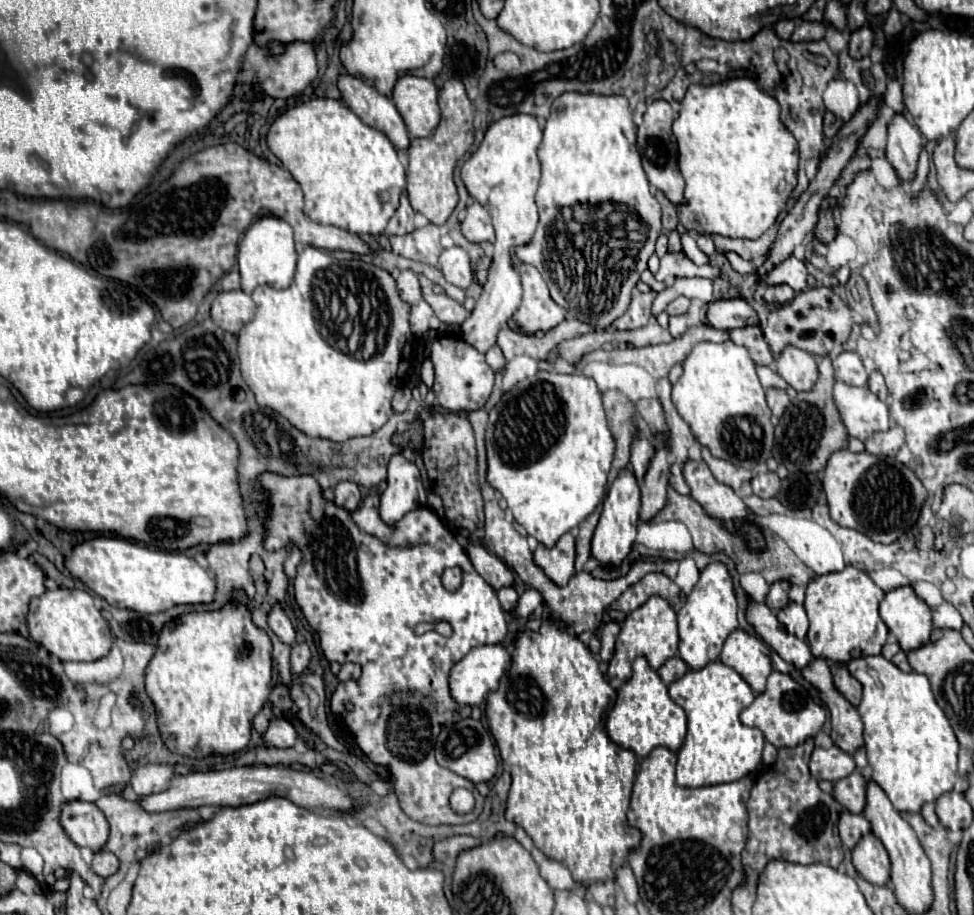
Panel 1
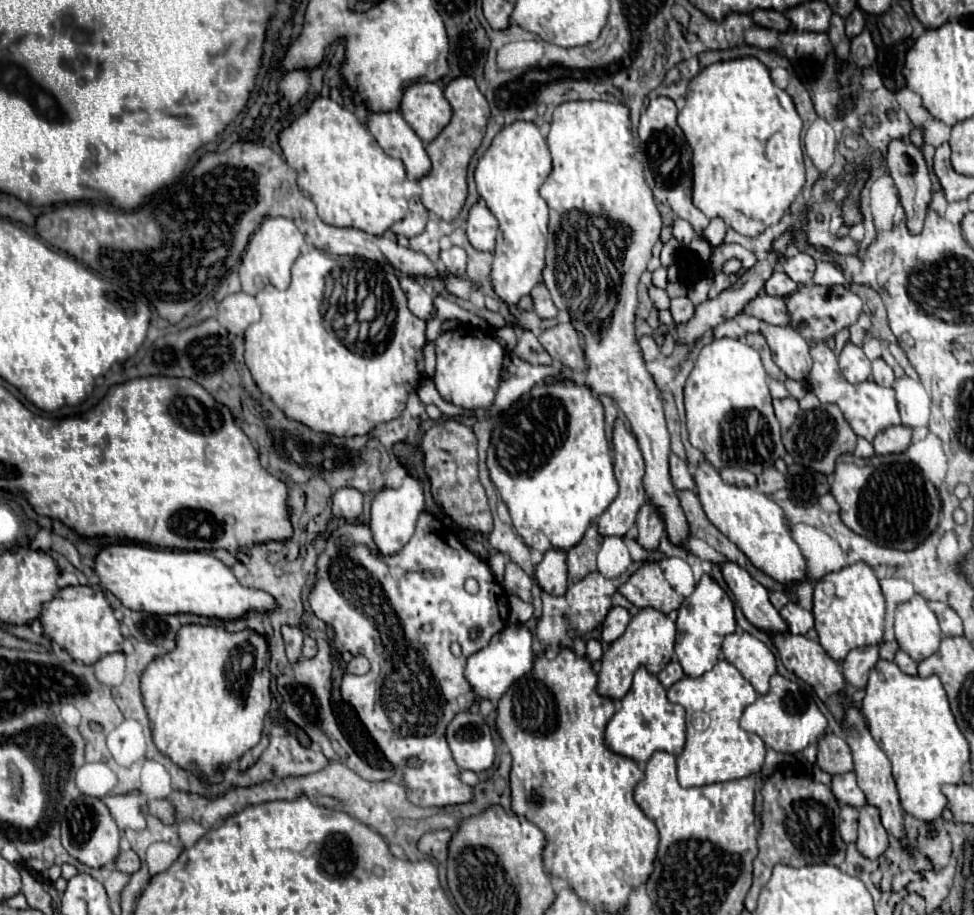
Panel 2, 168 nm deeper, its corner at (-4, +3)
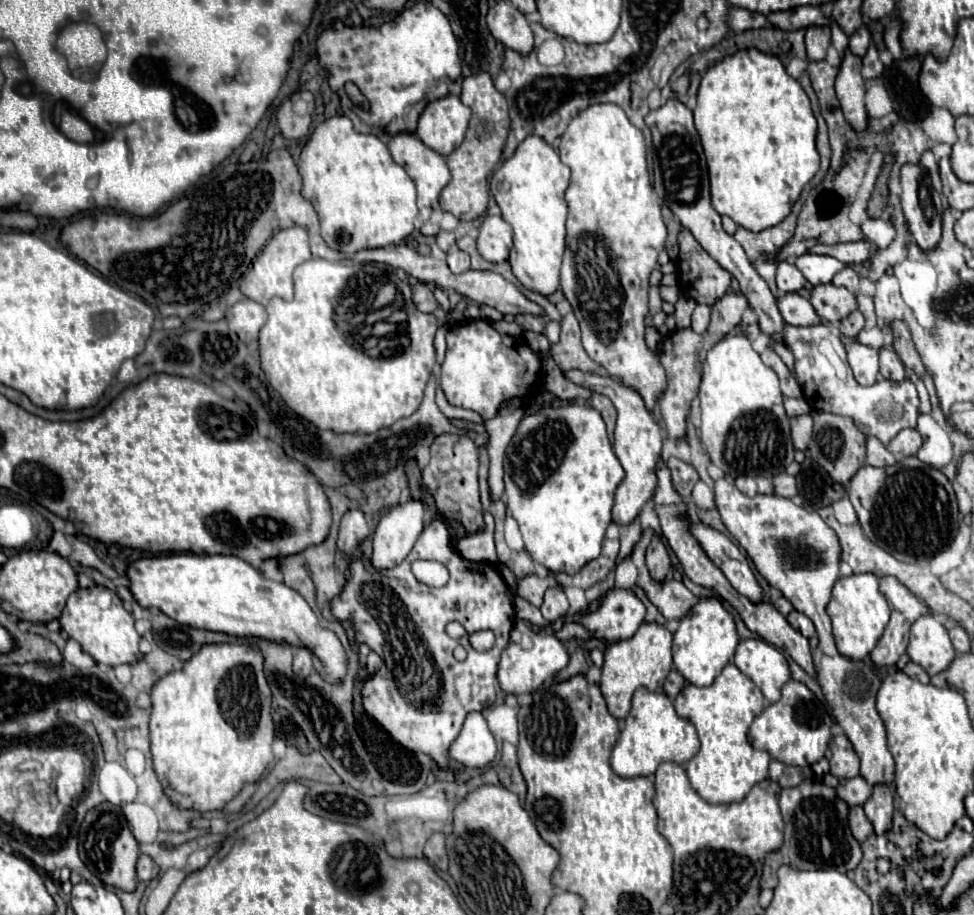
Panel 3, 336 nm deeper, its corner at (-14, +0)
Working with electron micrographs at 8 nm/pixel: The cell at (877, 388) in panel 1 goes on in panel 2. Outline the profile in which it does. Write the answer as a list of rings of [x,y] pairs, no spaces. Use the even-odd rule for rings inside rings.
[[[882,358],[872,362],[872,376],[874,376],[876,384],[886,386],[886,388],[890,388],[892,382],[894,382],[894,372],[892,372],[892,368]]]

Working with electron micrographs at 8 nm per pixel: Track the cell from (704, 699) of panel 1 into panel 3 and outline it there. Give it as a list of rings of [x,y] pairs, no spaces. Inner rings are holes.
[[[728,663],[712,685],[686,685],[674,699],[676,713],[696,727],[700,739],[700,751],[686,763],[686,773],[696,793],[708,803],[742,801],[752,785],[766,779],[770,755],[748,743],[748,727],[764,705],[762,691],[734,663]]]

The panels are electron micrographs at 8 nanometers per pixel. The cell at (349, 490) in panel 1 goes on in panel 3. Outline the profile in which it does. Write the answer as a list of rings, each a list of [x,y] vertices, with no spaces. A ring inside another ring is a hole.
[[[348,511],[342,519],[342,525],[340,525],[340,535],[338,535],[338,551],[344,553],[346,557],[352,557],[356,555],[360,543],[370,535],[370,529],[368,529],[368,523],[366,523],[366,517],[362,511]]]

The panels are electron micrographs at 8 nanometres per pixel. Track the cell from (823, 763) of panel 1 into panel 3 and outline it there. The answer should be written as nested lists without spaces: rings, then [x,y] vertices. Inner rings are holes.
[[[844,733],[830,741],[830,773],[838,779],[850,779],[860,773],[860,759]]]

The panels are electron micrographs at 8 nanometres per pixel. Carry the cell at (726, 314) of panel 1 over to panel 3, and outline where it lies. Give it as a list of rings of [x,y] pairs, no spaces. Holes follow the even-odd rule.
[[[786,293],[778,299],[778,309],[782,313],[782,319],[790,325],[820,325],[820,317],[816,317],[816,311],[812,309],[812,303],[798,295],[798,293]]]

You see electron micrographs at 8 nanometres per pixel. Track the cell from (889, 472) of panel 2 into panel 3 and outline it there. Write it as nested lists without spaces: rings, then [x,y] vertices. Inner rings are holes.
[[[904,457],[896,465],[882,469],[864,465],[850,479],[848,497],[858,513],[864,535],[884,551],[892,553],[898,561],[914,563],[920,559],[930,559],[942,549],[946,549],[958,533],[958,503],[952,483],[942,471],[932,469],[932,465],[924,465],[918,457]]]

